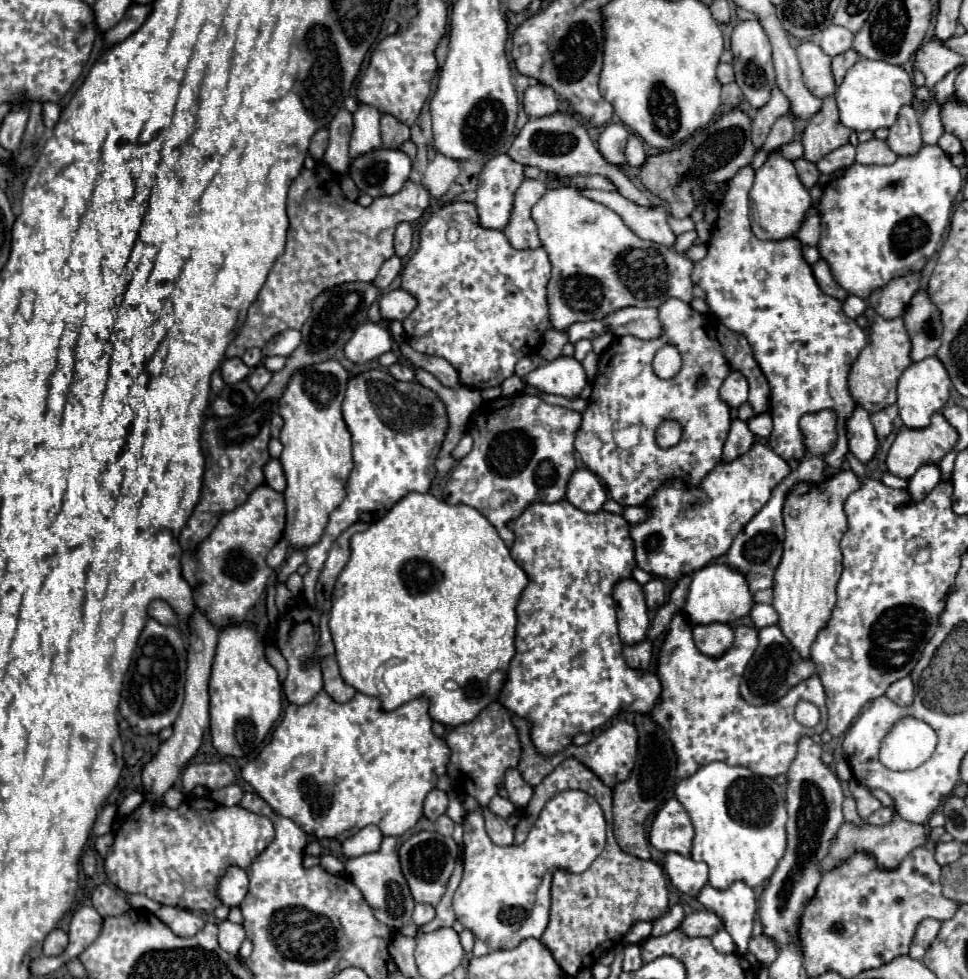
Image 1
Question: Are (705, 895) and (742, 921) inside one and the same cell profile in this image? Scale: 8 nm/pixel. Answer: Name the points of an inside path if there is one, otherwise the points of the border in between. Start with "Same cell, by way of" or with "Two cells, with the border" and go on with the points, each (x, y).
Same cell, by way of (721, 909)

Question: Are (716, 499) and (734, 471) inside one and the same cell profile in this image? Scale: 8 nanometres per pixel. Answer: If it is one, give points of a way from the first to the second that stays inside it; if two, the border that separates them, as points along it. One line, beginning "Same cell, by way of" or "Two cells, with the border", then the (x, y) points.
Same cell, by way of (718, 501)

